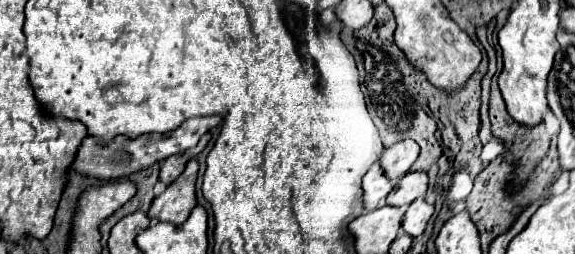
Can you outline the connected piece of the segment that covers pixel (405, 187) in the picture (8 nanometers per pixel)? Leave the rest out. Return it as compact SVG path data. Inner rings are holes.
M408 172L398 180L398 184L392 188L392 192L384 200L390 206L406 206L414 198L424 194L426 186L428 186L426 172Z

